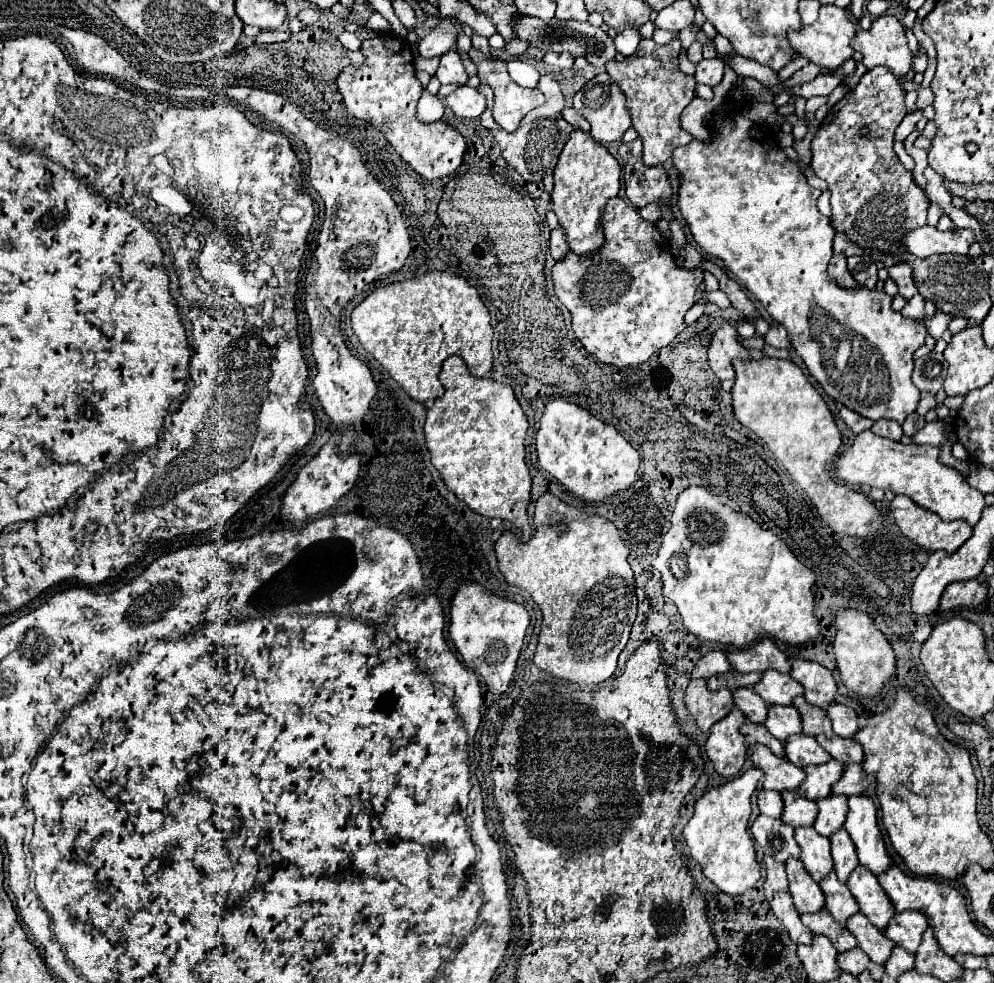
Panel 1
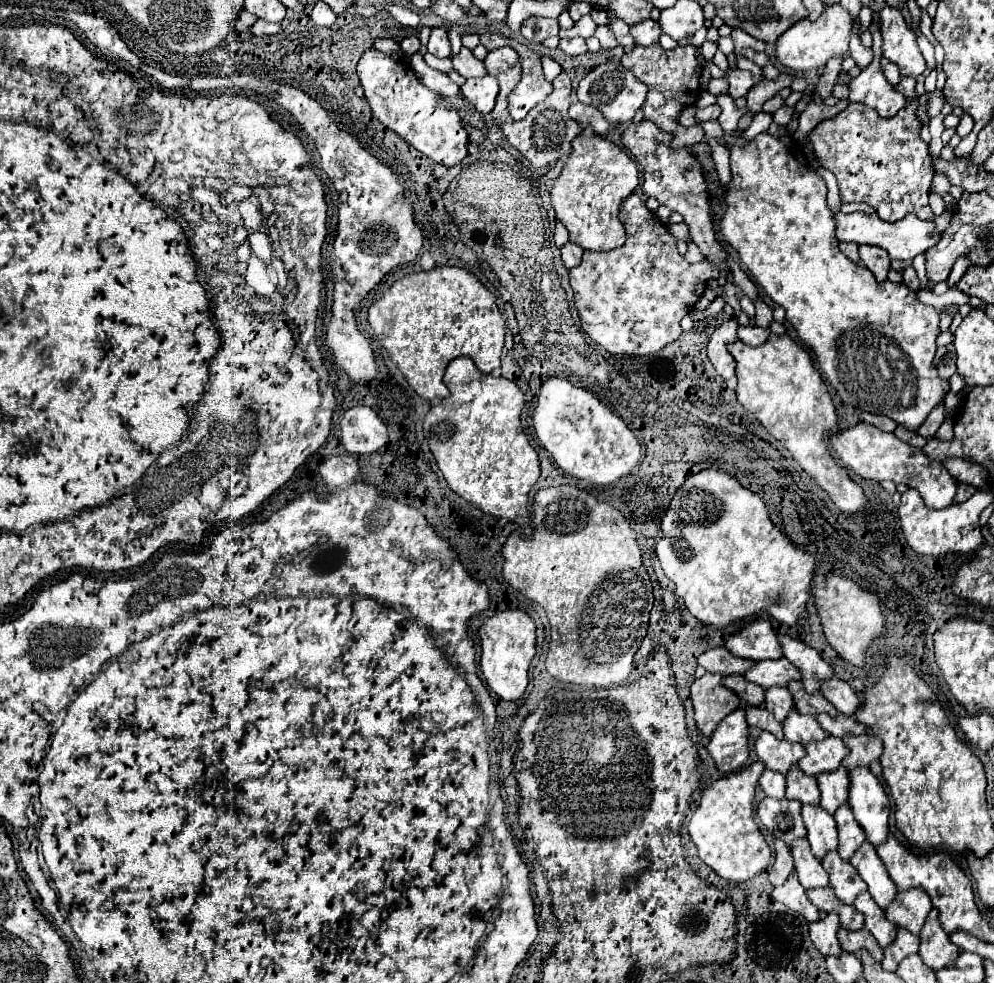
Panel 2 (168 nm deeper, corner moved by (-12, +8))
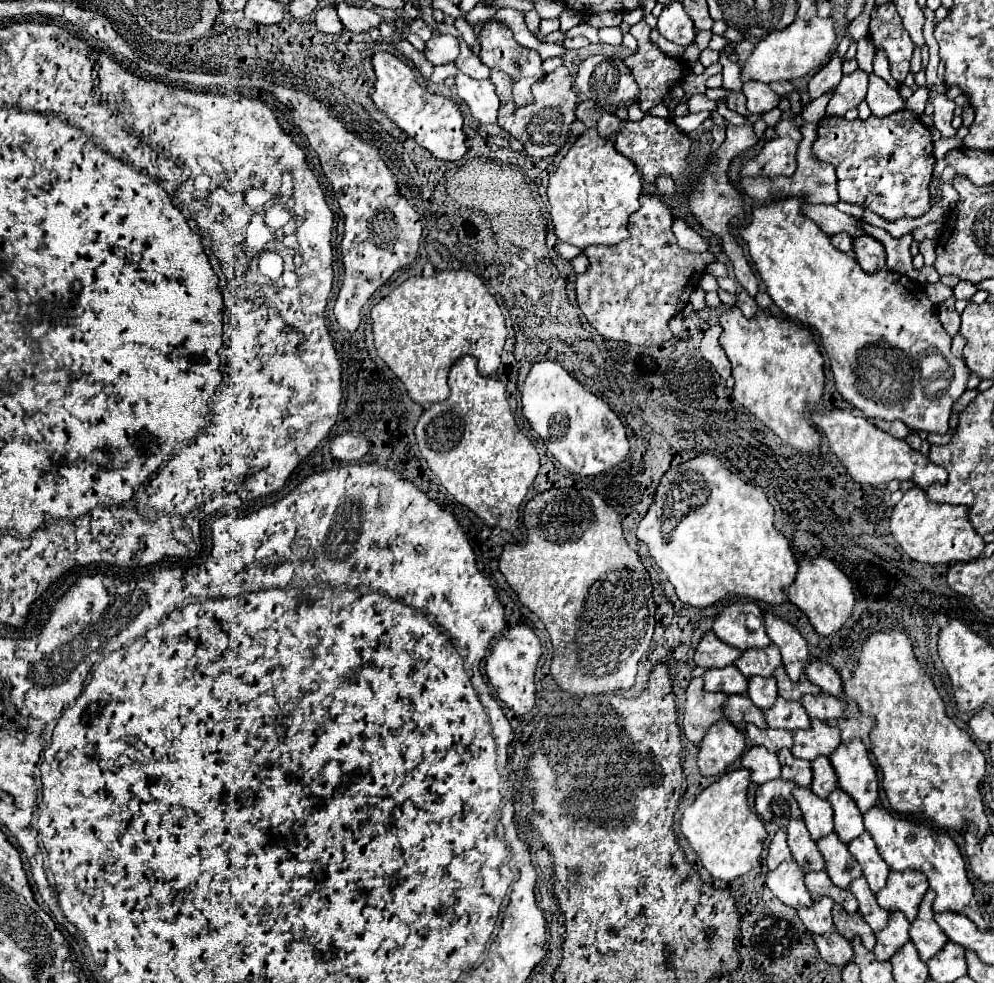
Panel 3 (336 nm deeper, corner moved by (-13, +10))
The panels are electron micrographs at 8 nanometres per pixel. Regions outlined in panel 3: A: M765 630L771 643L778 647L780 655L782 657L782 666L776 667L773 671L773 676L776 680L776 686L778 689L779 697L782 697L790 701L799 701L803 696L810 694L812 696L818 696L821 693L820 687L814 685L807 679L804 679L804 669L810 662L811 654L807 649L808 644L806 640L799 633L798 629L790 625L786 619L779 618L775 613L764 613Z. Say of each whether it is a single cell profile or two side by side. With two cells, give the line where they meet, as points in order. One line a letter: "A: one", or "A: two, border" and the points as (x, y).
A: two, border (782, 665), (786, 675), (791, 680), (803, 679)

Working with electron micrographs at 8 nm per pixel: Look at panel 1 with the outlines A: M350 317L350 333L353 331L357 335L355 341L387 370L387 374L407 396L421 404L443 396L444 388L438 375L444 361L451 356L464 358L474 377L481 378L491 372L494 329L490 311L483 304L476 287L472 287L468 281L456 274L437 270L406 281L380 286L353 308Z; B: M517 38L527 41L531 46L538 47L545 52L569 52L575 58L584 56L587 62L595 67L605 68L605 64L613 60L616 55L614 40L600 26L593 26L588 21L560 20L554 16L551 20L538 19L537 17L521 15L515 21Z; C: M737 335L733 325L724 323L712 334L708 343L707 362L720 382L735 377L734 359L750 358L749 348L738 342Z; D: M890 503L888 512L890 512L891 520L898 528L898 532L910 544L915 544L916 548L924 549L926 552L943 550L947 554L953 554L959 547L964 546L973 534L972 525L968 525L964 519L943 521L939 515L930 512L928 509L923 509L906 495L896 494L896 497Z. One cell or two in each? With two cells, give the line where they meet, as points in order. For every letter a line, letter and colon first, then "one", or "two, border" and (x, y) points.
A: one
B: one
C: one
D: one

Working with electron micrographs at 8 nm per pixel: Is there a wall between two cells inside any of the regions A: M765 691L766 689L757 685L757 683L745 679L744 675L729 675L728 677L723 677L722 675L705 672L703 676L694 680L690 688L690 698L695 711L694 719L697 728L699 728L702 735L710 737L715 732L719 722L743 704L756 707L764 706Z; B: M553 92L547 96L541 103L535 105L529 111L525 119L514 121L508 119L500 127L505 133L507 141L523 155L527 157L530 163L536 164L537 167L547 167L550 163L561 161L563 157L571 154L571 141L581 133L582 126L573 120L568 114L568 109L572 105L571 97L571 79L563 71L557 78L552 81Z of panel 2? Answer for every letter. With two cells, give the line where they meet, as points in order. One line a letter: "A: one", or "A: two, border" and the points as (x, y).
A: two, border (724, 677), (721, 681), (743, 703)
B: one

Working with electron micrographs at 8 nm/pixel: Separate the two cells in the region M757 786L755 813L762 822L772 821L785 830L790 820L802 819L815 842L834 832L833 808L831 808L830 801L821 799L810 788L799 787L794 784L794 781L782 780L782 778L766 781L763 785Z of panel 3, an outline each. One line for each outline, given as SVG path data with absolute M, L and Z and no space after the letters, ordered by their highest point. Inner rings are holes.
M778 778L757 786L755 813L762 822L772 821L785 830L790 820L802 819L798 803L792 796L794 781Z
M794 786L792 796L802 813L802 820L813 841L834 832L833 808L830 801L821 799L810 788Z

